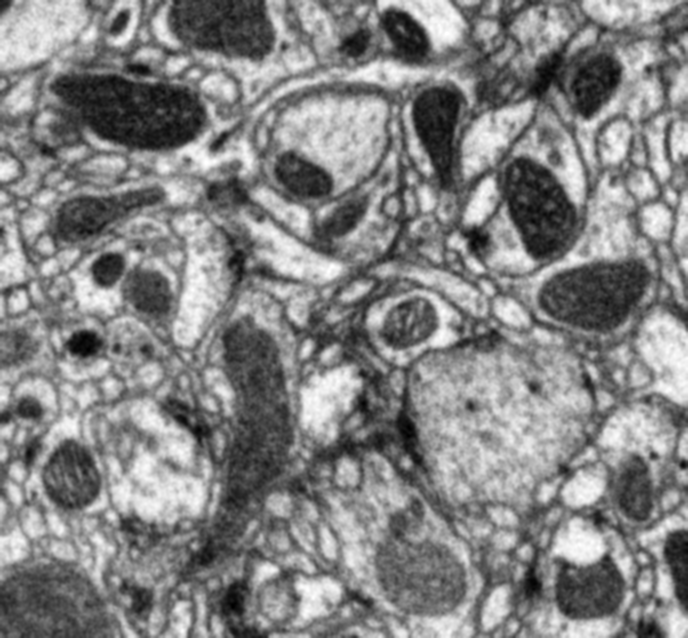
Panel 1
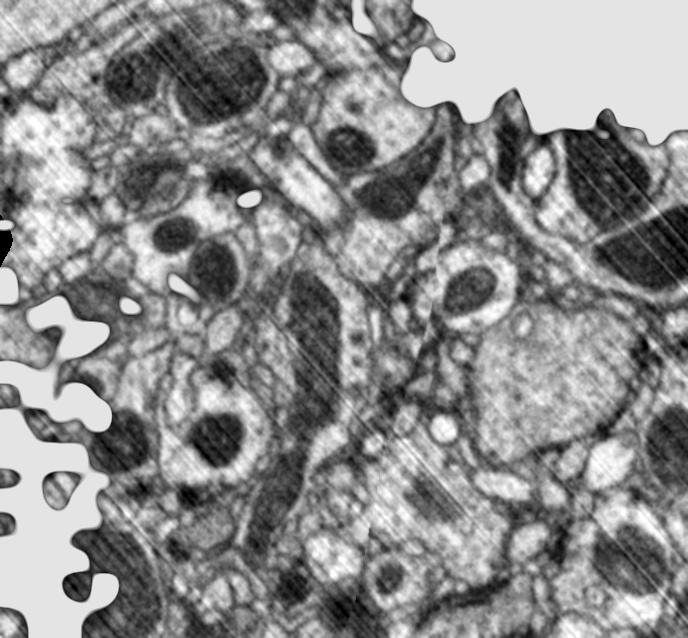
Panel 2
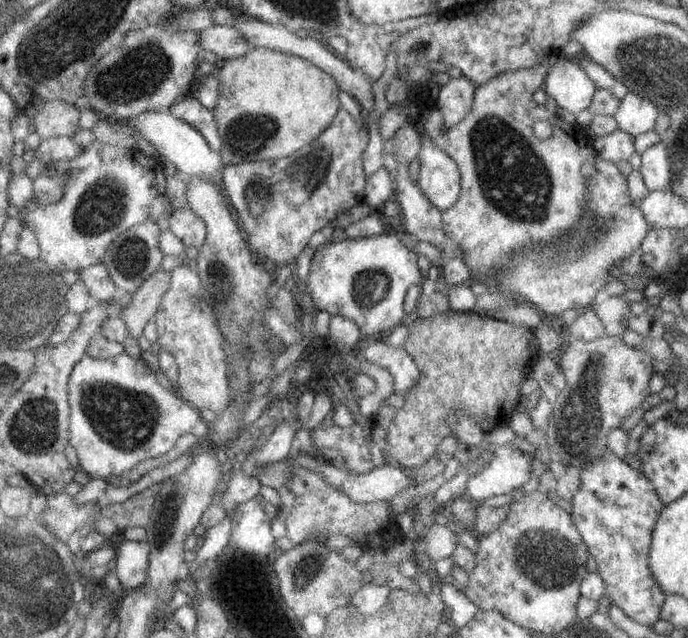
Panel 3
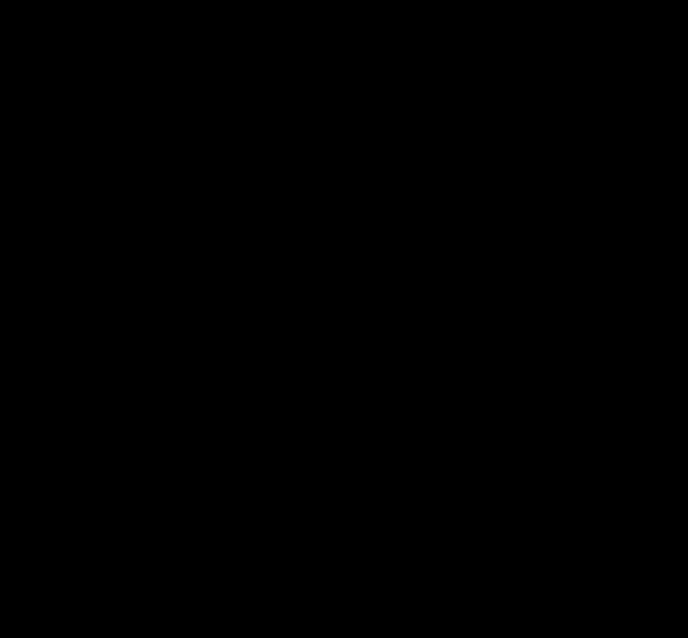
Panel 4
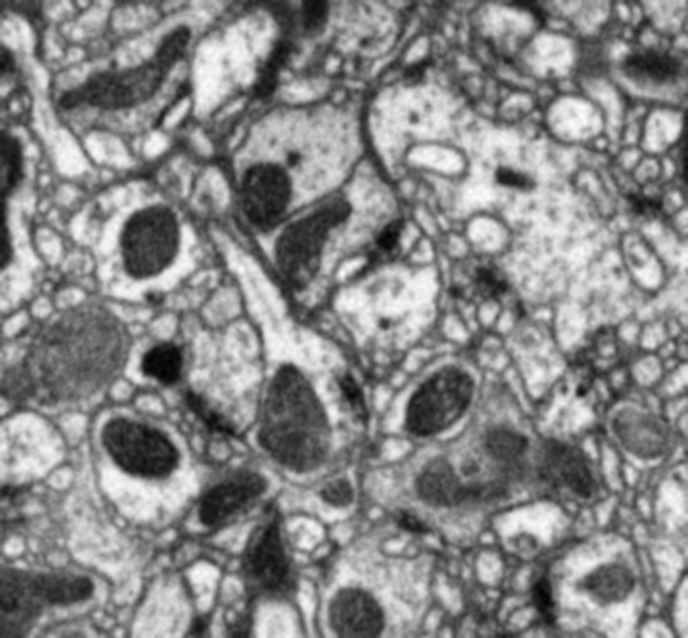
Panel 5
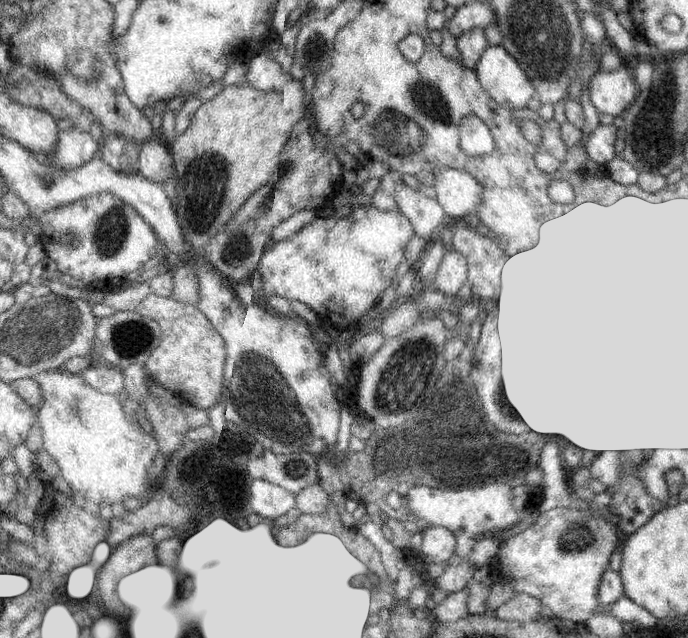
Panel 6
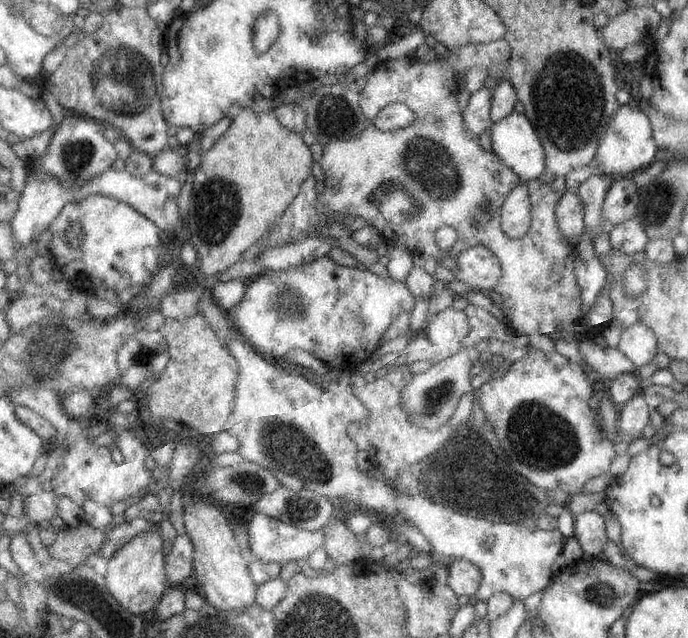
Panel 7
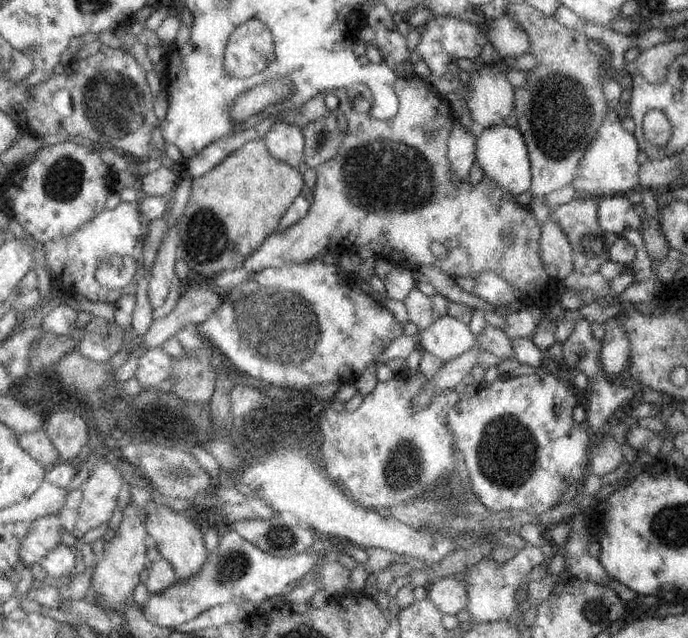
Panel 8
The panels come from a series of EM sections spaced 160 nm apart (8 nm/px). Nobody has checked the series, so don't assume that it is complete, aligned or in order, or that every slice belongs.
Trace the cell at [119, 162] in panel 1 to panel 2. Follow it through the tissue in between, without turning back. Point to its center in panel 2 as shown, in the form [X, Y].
[154, 129]

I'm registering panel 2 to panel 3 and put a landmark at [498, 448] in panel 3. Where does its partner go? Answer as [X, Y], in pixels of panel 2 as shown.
[593, 447]

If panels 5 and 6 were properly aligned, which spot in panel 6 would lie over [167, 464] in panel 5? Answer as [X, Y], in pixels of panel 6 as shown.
[120, 432]

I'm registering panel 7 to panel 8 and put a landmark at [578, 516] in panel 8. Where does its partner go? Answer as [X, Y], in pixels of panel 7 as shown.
[601, 496]

